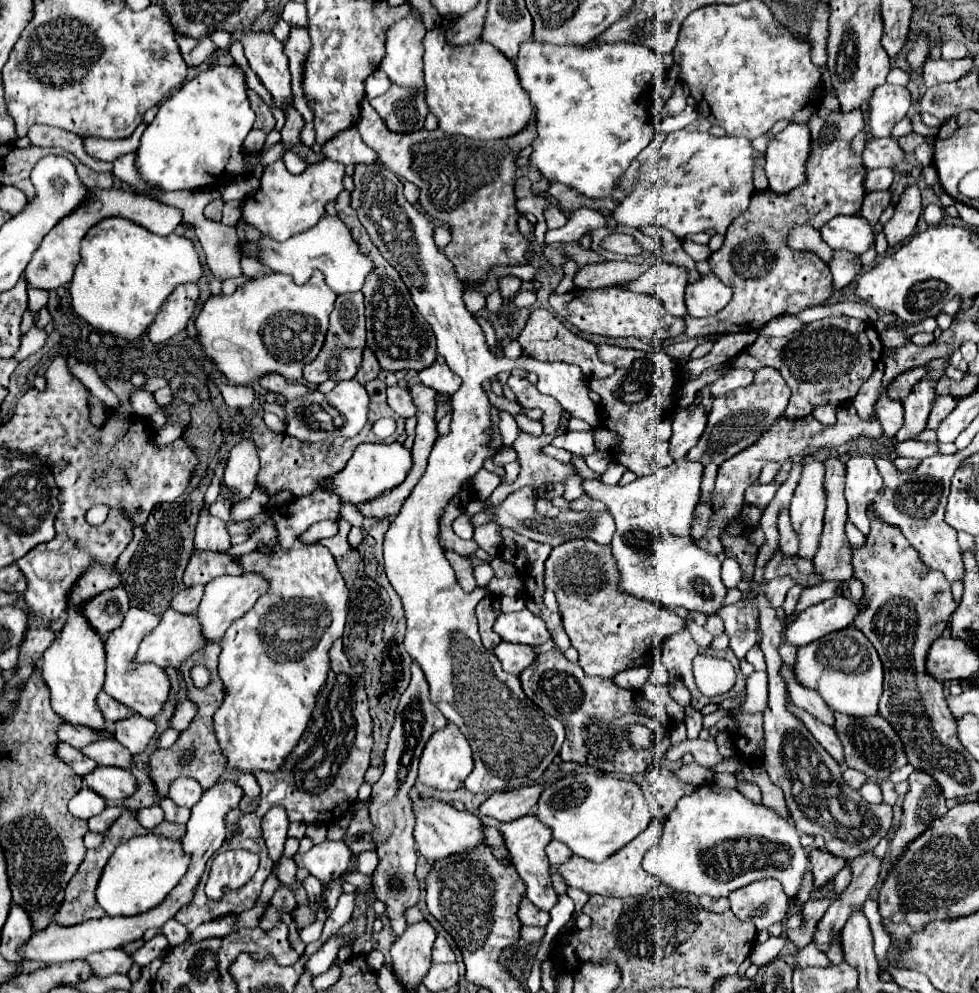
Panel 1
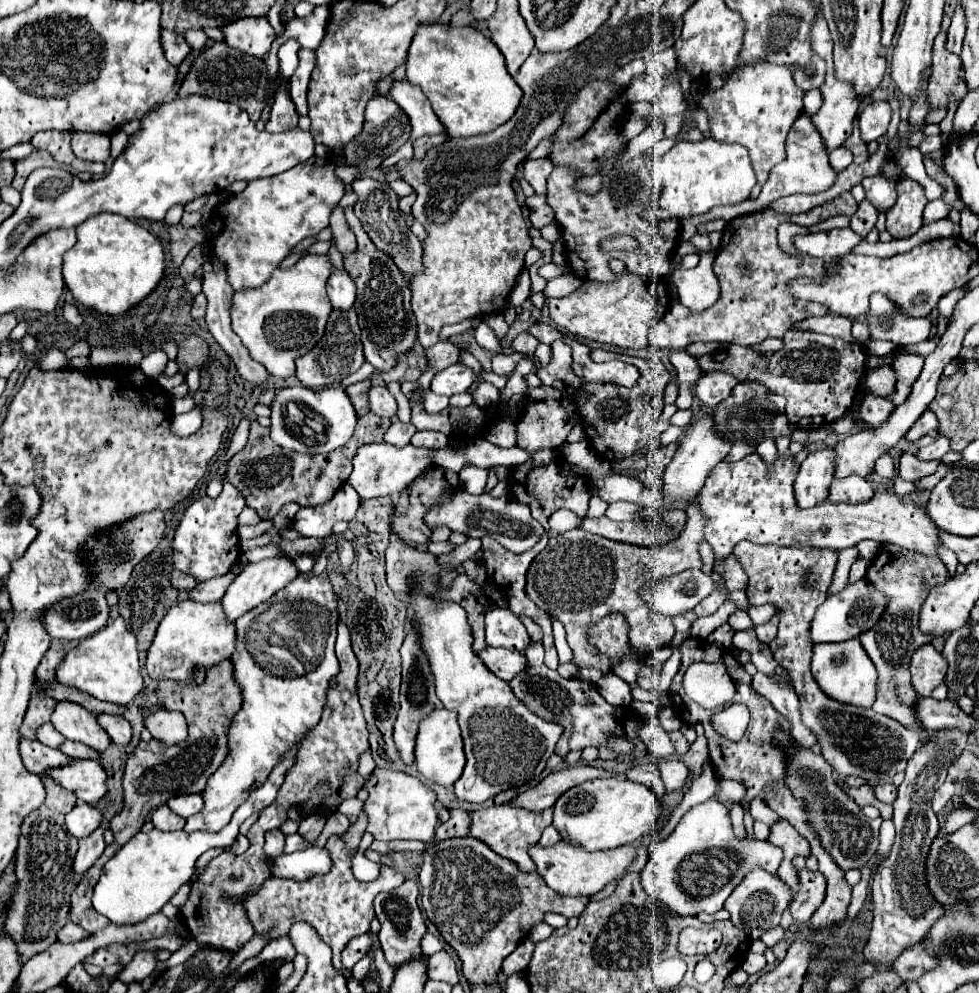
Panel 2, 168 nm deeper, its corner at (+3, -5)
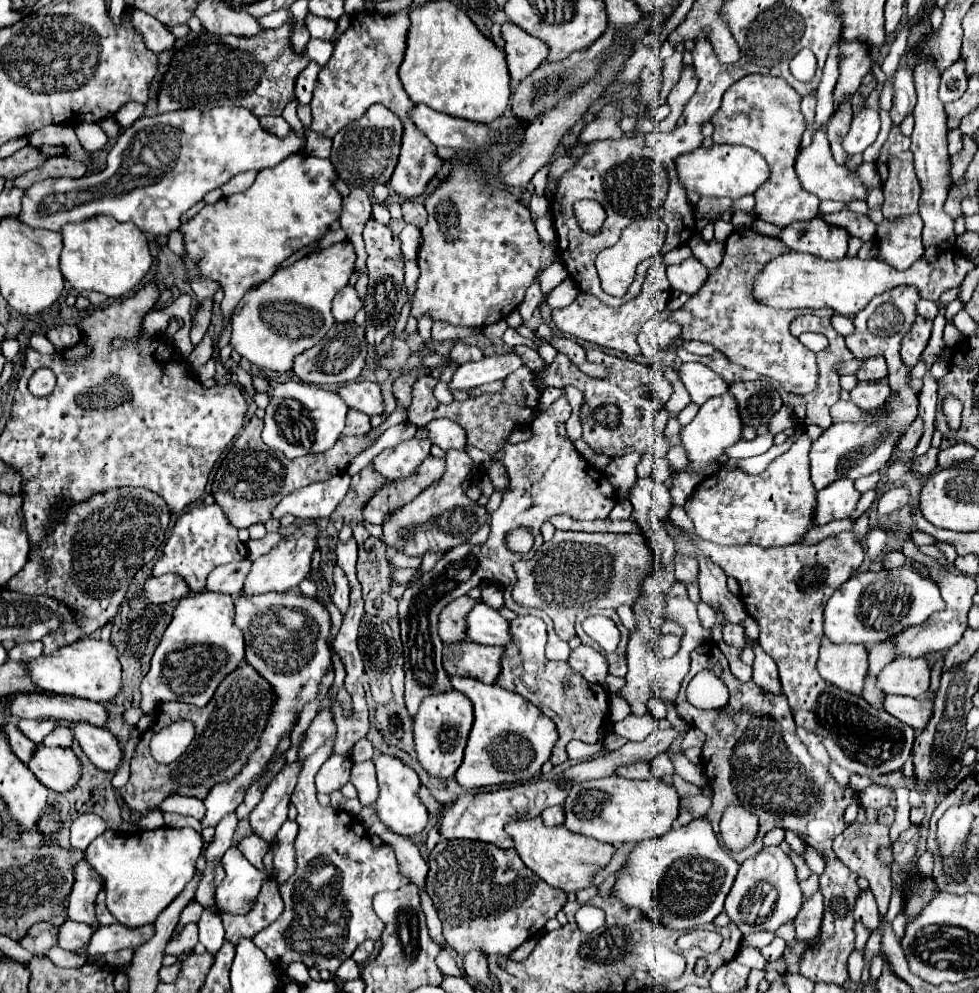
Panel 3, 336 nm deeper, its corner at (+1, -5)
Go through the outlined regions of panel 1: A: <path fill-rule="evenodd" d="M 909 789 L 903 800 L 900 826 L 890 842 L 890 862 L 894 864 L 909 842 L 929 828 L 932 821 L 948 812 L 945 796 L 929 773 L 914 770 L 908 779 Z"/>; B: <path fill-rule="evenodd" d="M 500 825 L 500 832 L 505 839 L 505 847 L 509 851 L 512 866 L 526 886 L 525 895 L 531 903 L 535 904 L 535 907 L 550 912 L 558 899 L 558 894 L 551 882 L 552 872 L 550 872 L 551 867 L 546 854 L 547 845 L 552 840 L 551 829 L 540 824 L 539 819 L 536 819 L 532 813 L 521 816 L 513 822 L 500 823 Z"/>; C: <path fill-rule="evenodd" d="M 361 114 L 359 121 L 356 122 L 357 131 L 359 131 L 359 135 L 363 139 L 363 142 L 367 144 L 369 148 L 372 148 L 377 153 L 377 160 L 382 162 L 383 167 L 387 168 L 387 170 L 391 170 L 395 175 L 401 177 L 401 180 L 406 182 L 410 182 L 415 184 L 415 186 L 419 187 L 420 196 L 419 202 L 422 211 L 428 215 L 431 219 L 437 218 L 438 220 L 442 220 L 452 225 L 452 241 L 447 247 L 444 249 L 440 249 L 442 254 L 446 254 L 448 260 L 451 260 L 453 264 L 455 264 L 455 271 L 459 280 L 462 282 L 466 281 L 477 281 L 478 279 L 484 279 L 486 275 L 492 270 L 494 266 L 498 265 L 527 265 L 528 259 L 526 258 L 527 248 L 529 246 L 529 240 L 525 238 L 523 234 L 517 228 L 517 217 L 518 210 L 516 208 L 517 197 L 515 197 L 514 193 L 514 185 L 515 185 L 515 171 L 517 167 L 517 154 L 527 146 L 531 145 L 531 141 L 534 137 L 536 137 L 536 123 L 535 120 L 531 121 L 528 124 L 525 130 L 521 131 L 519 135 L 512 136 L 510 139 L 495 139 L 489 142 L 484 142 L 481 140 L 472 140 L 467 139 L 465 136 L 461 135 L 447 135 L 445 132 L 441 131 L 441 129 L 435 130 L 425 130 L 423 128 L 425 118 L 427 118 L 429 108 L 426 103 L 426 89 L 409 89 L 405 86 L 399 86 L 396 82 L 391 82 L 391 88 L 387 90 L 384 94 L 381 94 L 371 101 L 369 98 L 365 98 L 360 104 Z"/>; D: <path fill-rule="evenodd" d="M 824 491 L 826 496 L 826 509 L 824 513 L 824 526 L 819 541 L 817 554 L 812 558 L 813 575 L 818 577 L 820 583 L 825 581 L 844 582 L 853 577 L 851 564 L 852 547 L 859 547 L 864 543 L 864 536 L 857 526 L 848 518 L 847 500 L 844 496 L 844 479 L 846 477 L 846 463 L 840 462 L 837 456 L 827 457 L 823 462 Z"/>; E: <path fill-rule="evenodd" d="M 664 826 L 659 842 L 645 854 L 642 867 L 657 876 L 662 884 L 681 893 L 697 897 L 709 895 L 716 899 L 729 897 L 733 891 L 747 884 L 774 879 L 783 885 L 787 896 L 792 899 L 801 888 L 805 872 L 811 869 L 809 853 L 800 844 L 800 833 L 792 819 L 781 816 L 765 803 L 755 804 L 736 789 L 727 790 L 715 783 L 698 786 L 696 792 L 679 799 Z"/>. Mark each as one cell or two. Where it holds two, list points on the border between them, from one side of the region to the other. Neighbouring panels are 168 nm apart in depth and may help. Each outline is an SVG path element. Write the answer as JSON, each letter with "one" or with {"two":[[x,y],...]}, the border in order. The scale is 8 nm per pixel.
{"A":"one","B":"one","C":{"two":[[370,101],[370,104],[383,122],[393,131],[408,132],[422,128]]},"D":{"two":[[847,519],[844,523],[844,530],[851,547]]},"E":"one"}

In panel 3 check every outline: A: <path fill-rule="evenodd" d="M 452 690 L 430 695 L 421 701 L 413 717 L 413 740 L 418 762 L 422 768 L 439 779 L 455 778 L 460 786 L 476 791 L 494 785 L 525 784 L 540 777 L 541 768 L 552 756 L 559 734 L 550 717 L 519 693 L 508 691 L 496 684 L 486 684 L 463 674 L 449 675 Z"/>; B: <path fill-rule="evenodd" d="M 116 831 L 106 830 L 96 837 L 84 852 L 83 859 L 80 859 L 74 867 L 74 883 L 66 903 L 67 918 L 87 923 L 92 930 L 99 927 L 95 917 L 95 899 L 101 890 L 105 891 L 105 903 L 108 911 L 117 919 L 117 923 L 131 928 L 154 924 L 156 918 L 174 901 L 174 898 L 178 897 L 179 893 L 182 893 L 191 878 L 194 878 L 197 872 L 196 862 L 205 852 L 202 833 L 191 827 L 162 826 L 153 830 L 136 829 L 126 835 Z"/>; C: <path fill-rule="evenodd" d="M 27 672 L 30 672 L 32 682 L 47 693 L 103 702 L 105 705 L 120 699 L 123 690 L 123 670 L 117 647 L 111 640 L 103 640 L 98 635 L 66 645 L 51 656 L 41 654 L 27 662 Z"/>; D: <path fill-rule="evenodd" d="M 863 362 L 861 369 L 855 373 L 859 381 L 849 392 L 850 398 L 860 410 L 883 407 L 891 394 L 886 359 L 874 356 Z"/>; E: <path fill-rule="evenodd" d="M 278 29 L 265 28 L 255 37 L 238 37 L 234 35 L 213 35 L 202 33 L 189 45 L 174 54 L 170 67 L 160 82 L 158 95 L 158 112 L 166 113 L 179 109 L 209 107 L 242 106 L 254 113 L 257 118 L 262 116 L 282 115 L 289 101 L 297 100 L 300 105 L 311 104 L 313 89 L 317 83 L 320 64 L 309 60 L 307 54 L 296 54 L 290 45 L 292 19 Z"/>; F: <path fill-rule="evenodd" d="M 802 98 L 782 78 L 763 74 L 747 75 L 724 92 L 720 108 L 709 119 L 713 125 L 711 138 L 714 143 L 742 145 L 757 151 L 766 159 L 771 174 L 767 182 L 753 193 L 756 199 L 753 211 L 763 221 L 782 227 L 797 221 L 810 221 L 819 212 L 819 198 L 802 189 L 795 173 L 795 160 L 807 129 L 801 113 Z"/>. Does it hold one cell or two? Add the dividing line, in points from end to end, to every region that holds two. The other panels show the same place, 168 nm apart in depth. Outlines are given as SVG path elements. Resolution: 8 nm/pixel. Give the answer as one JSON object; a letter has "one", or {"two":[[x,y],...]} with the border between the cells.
{"A":{"two":[[452,690],[466,697],[472,705],[473,715],[455,777]]},"B":{"two":[[83,858],[99,874],[102,879],[103,889]]},"C":"one","D":{"two":[[887,379],[873,380],[859,381]]},"E":{"two":[[309,60],[294,81],[293,93],[295,99]]},"F":"one"}

